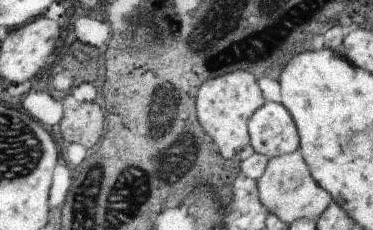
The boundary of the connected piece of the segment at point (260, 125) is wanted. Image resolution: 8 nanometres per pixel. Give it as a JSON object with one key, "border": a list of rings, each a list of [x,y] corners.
{"border":[[[267,101],[248,124],[251,146],[271,159],[300,150],[300,131],[288,107]]]}

